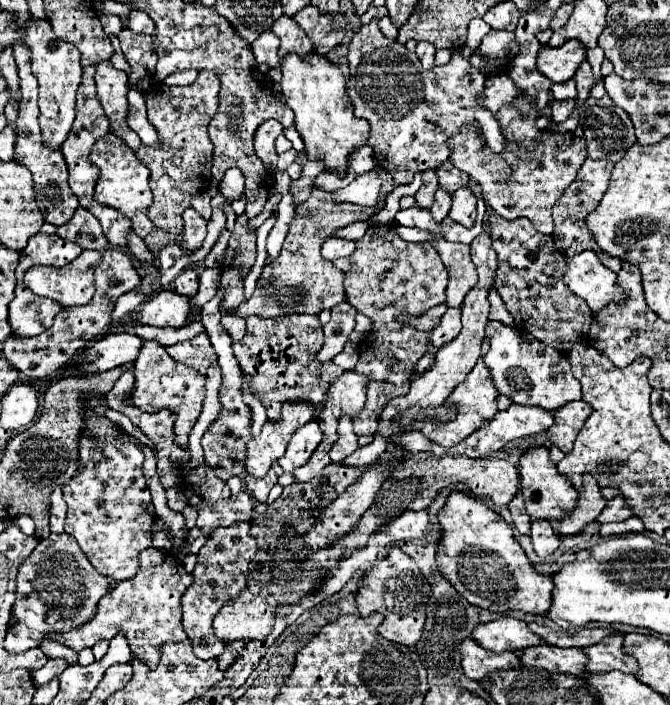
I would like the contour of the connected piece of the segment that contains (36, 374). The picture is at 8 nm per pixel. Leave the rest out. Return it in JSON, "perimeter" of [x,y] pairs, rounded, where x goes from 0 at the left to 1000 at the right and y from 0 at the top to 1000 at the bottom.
{"perimeter":[[[160,352],[154,357],[154,372],[145,377],[142,383],[142,420],[130,434],[112,434],[112,437],[97,437],[85,445],[82,460],[67,468],[64,474],[52,477],[52,479],[13,479],[4,485],[4,502],[7,508],[37,533],[43,536],[70,536],[79,528],[97,522],[103,516],[103,511],[109,508],[109,502],[121,494],[130,491],[133,482],[139,482],[142,477],[151,477],[157,471],[157,465],[166,460],[166,443],[169,443],[169,431],[175,428],[175,423],[193,411],[199,411],[204,403],[210,400],[210,391],[201,383],[201,372],[196,363],[190,363],[190,357],[181,357],[175,352]]]}

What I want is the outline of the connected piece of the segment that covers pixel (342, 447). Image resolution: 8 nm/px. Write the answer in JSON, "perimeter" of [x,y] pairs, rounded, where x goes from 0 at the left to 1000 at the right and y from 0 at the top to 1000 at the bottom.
{"perimeter":[[[509,590],[506,596],[506,607],[503,607],[503,627],[497,630],[491,647],[497,655],[509,655],[515,647],[521,647],[524,641],[530,641],[536,633],[533,633],[533,618],[527,613],[527,604],[524,604],[524,590]]]}

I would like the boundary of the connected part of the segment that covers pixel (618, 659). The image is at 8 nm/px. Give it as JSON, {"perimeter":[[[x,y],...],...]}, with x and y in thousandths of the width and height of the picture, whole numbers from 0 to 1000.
{"perimeter":[[[915,899],[906,902],[906,908],[897,908],[885,916],[870,919],[876,928],[879,939],[873,945],[876,953],[912,953],[912,950],[927,950],[936,956],[951,953],[951,939],[945,930],[933,928],[930,922],[930,899]]]}

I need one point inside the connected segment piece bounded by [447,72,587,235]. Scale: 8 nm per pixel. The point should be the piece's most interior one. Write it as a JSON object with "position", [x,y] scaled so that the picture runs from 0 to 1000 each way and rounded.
{"position":[779,261]}

